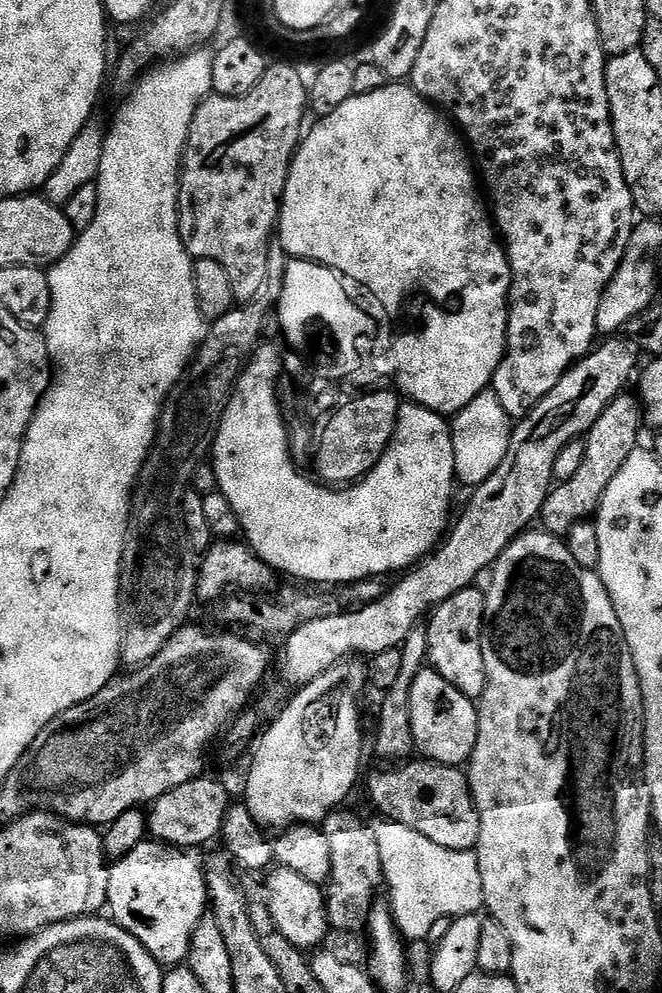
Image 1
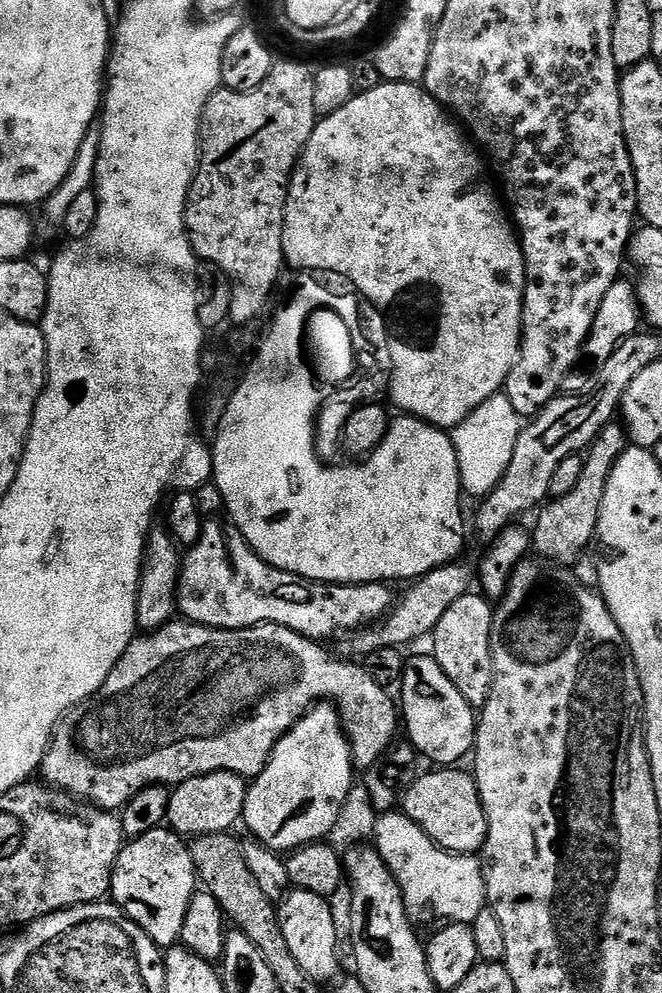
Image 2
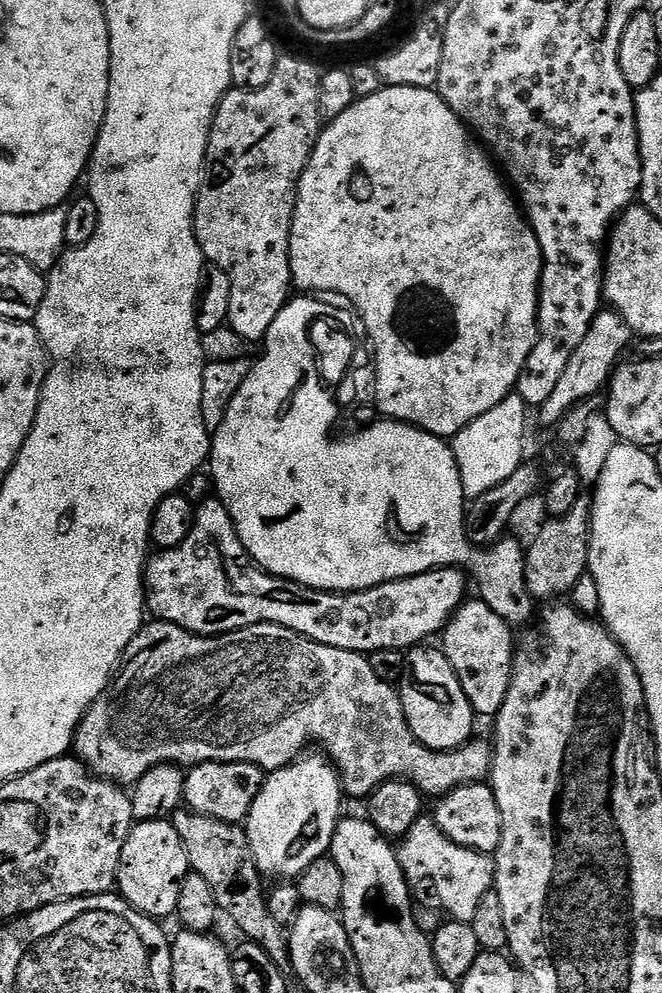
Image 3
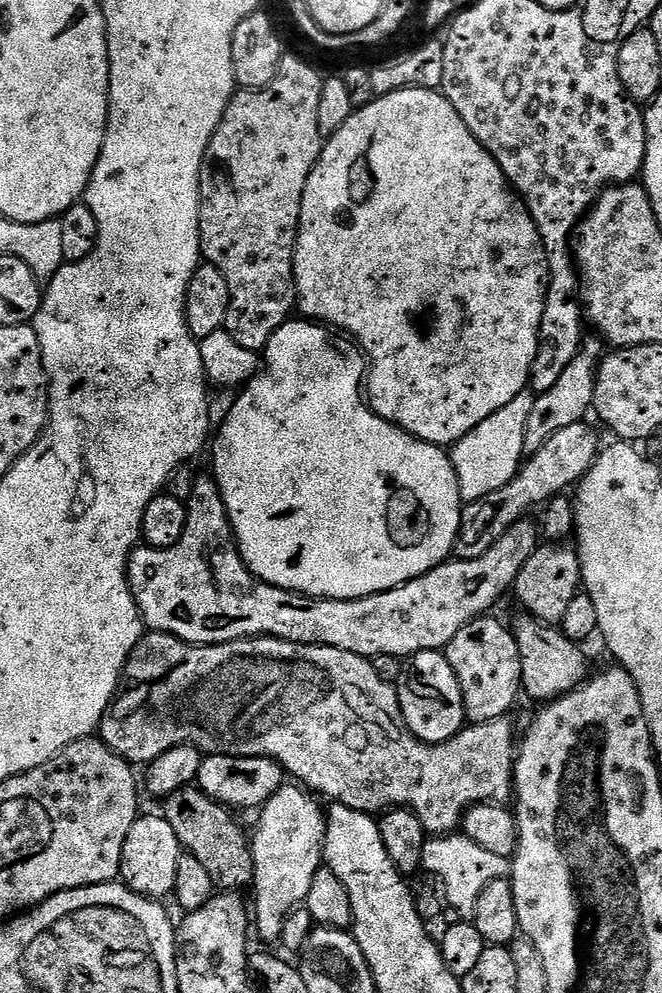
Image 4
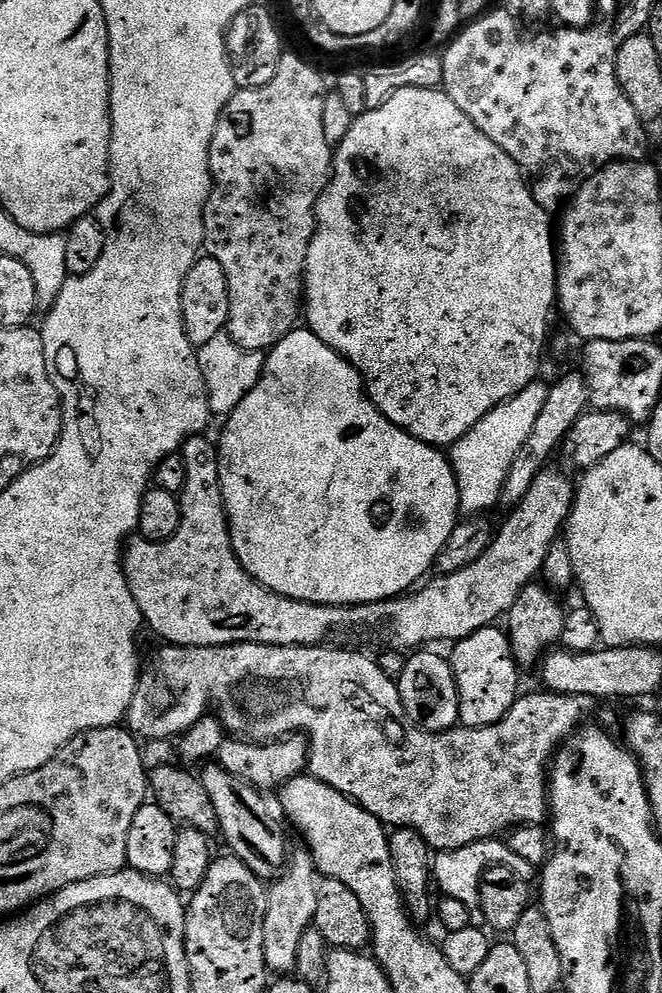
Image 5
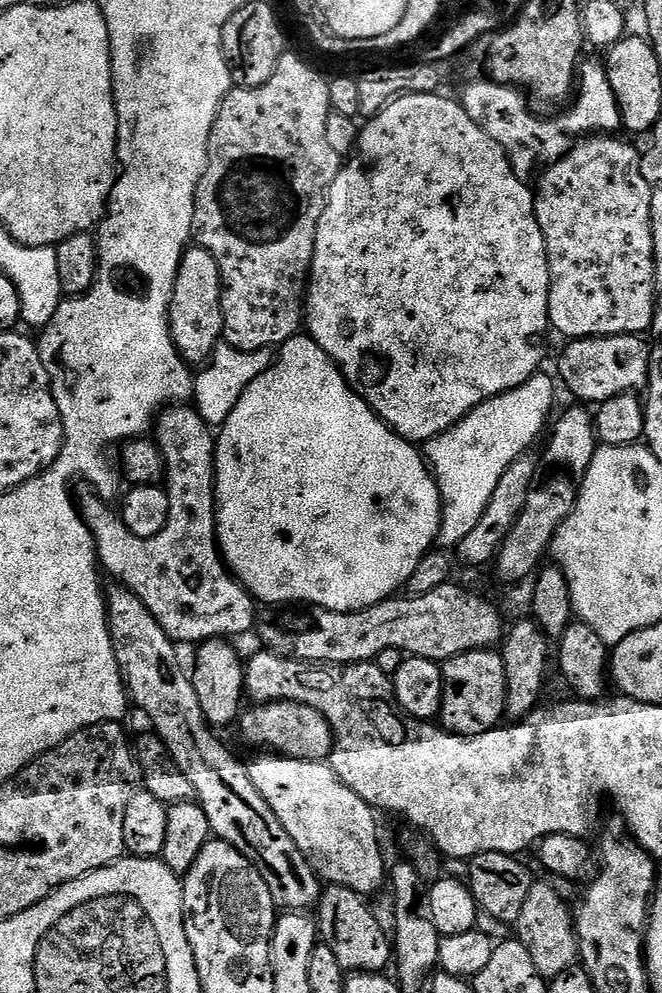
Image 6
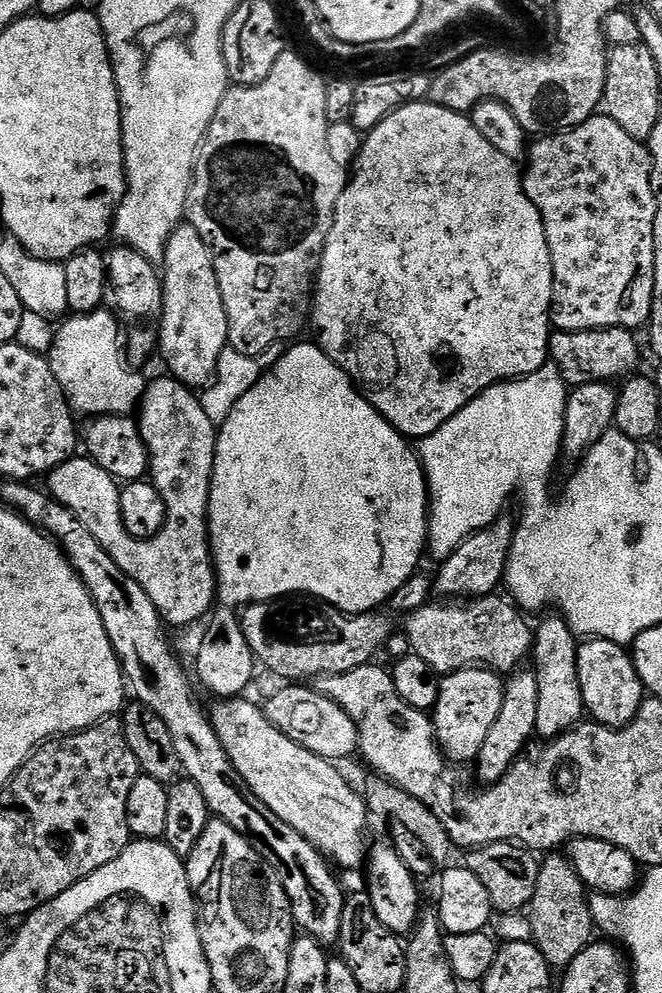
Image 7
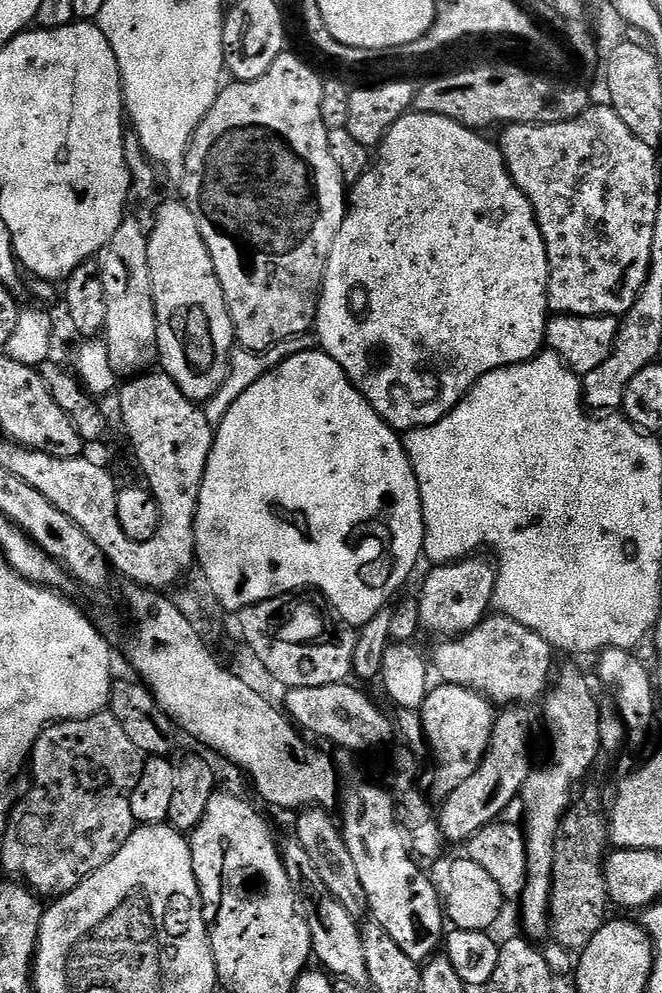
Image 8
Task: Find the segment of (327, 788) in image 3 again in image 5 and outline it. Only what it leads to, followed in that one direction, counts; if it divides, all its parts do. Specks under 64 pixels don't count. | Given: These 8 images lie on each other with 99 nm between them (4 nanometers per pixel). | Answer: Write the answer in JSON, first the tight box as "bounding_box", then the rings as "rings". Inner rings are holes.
{"bounding_box":[262,850,320,974],"rings":[[[306,850],[295,852],[291,853],[286,867],[279,873],[275,883],[268,888],[268,905],[266,906],[266,922],[262,926],[262,942],[268,970],[272,974],[295,973],[298,962],[298,942],[302,942],[302,934],[306,934],[306,930],[313,927],[318,910],[320,890],[312,855]]]}

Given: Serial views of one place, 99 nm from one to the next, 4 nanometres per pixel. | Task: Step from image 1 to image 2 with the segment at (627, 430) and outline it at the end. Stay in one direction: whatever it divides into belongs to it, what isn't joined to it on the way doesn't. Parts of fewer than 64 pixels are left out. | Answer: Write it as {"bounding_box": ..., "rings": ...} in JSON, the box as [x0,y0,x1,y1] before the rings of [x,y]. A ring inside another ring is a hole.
{"bounding_box":[531,423,629,566],"rings":[[[623,423],[607,424],[592,440],[586,449],[582,474],[570,494],[549,499],[535,513],[536,529],[531,529],[532,546],[537,557],[561,566],[575,565],[581,556],[589,551],[588,543],[596,540],[596,527],[602,510],[602,498],[606,494],[606,482],[610,478],[610,470],[614,470],[614,462],[629,447]]]}

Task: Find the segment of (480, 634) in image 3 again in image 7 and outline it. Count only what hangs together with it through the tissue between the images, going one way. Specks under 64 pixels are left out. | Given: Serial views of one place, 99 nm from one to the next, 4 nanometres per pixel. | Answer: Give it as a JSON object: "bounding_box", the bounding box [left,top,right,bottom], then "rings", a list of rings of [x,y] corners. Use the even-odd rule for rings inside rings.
{"bounding_box":[430,666,504,766],"rings":[[[477,666],[447,673],[439,685],[436,704],[430,710],[434,739],[453,764],[464,766],[467,760],[475,761],[490,726],[494,726],[494,718],[498,718],[498,710],[502,710],[504,680],[491,668]]]}

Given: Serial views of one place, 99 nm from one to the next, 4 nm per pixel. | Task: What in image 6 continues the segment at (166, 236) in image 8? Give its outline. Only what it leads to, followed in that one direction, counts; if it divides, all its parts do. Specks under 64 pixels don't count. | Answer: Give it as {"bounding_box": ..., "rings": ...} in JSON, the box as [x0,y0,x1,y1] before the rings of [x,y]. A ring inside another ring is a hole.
{"bounding_box":[168,246,224,366],"rings":[[[192,246],[184,253],[174,282],[174,294],[168,311],[172,341],[185,364],[200,366],[211,357],[224,335],[222,290],[218,262],[206,249]]]}

